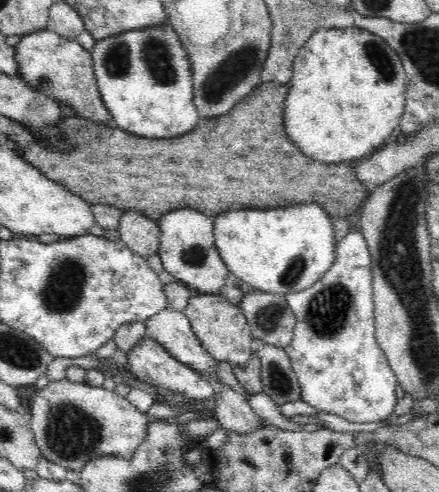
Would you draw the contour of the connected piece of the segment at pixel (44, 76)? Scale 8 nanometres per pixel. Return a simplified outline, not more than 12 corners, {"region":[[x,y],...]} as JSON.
{"region":[[49,28],[23,35],[21,80],[112,124],[92,54]]}

